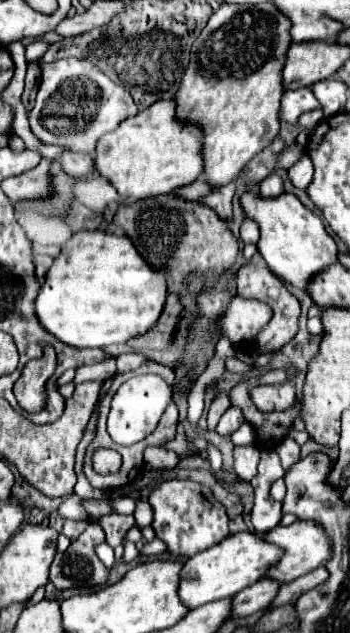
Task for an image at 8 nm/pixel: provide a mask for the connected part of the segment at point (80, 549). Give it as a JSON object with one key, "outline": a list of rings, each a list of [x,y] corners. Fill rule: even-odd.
{"outline":[[[90,518],[88,528],[78,540],[72,542],[64,554],[56,554],[50,568],[50,582],[54,582],[58,590],[102,586],[108,580],[110,570],[94,554],[94,546],[104,542],[102,534],[96,518]]]}

